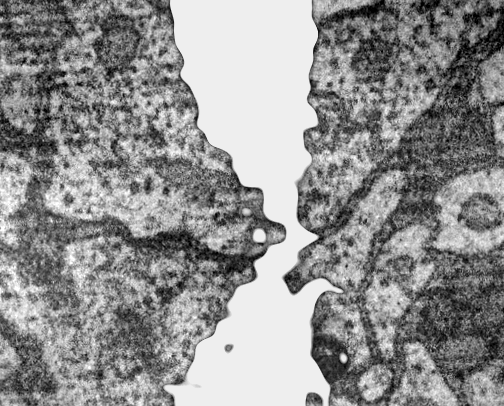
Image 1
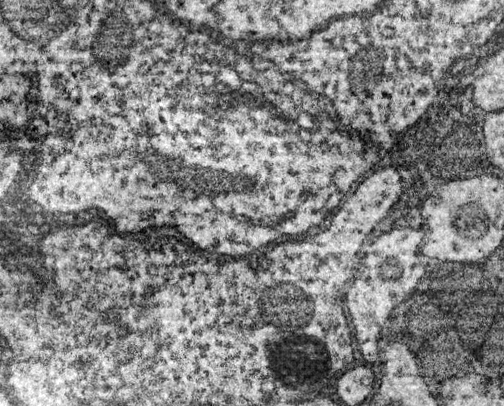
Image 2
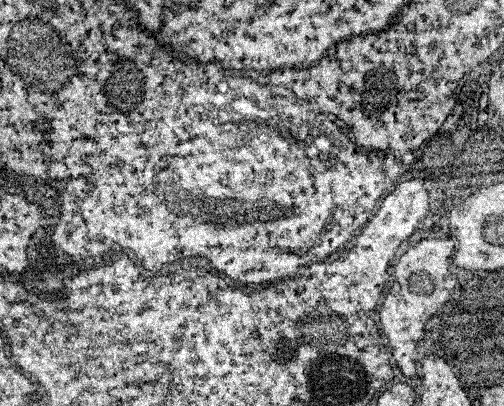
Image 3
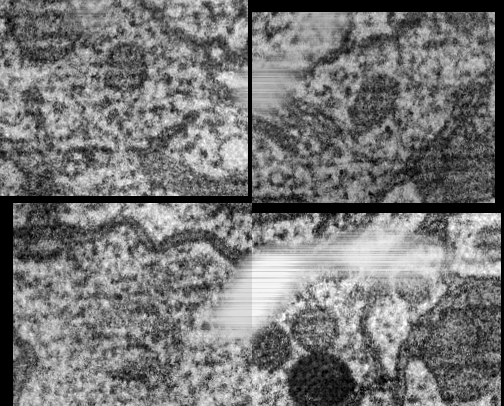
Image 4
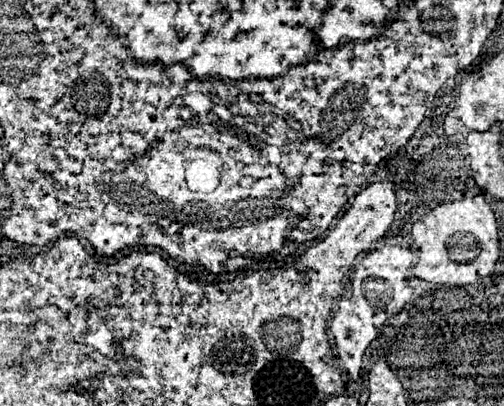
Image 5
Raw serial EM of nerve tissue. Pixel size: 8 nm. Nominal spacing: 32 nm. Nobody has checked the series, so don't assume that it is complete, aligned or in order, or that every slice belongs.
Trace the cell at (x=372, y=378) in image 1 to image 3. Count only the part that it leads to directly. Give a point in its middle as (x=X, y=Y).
(x=394, y=405)

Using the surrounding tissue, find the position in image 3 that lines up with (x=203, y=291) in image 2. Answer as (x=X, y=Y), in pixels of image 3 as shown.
(x=237, y=322)

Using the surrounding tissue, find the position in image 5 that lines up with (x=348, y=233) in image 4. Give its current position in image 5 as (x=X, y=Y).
(x=313, y=238)

